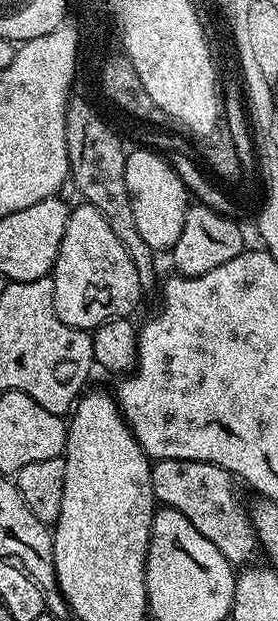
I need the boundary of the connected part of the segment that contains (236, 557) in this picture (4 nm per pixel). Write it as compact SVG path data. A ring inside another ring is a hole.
M160 458L151 465L150 475L155 503L188 516L196 532L212 540L231 566L242 568L253 563L250 561L254 557L259 557L258 534L254 531L250 511L247 503L242 503L241 496L234 491L236 482L227 470L211 462Z

